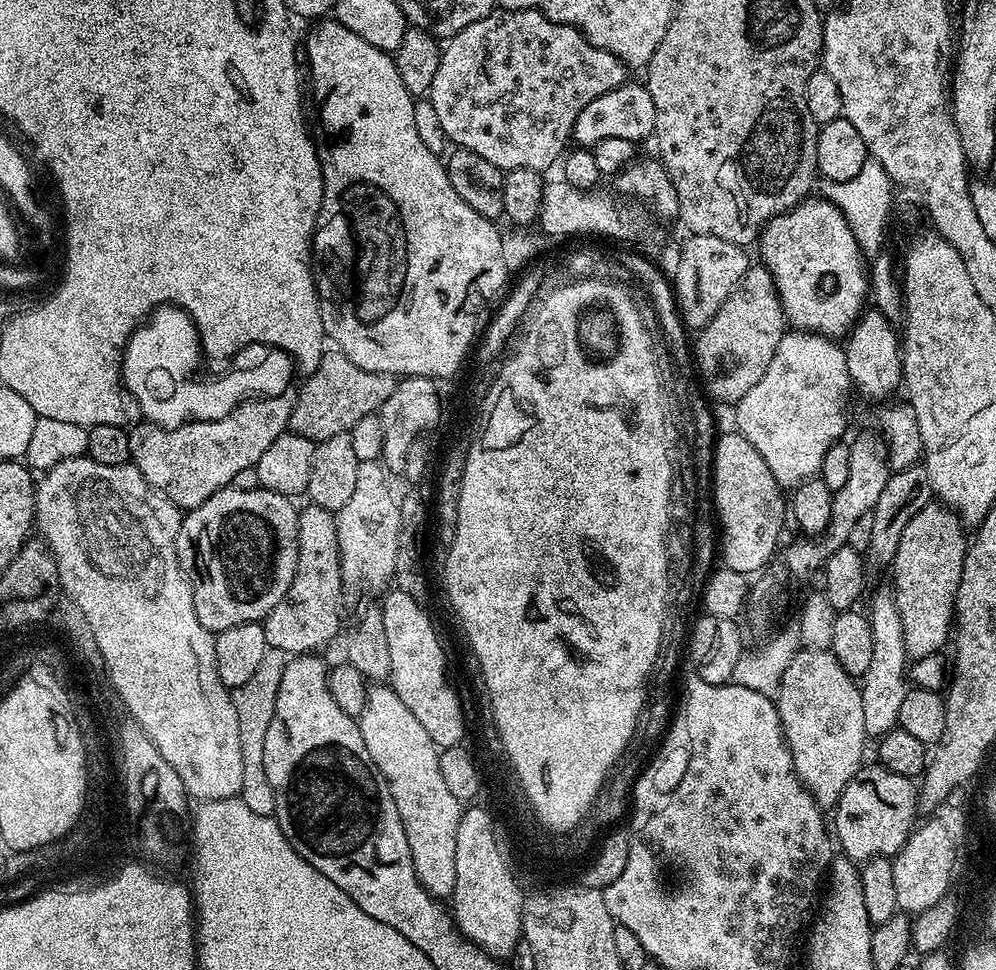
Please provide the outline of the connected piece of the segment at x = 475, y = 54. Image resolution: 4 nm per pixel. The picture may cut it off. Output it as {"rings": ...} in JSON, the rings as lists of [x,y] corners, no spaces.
{"rings":[[[506,8],[486,14],[486,18],[478,18],[478,22],[470,22],[470,26],[466,26],[466,30],[454,34],[443,45],[438,62],[438,74],[434,74],[434,82],[430,86],[427,99],[432,101],[438,119],[442,121],[442,130],[453,145],[466,150],[474,150],[474,154],[482,154],[482,158],[486,158],[486,162],[494,162],[494,166],[498,166],[502,170],[525,168],[526,170],[543,173],[544,168],[550,167],[556,159],[557,163],[565,155],[566,149],[569,147],[567,144],[570,144],[572,140],[574,122],[578,122],[578,114],[582,114],[582,110],[586,106],[590,106],[590,102],[594,102],[594,98],[602,98],[623,89],[620,87],[623,86],[624,79],[628,75],[630,75],[629,69],[618,57],[591,44],[578,28],[569,24],[554,22],[534,8],[523,8],[522,10]]]}

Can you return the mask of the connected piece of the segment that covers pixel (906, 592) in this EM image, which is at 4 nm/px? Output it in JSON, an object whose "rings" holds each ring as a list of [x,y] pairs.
{"rings":[[[929,502],[925,508],[918,510],[918,514],[914,514],[910,522],[906,522],[906,530],[902,530],[902,539],[898,541],[898,554],[894,554],[890,565],[890,587],[898,606],[898,618],[902,618],[904,649],[913,661],[939,653],[947,640],[949,643],[956,611],[956,591],[960,585],[964,556],[968,553],[970,543],[969,537],[964,537],[964,532],[966,528],[961,524],[960,517],[939,502]]]}

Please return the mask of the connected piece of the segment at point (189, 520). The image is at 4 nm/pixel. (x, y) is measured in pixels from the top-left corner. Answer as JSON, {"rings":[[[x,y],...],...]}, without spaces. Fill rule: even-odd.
{"rings":[[[229,486],[220,489],[210,498],[206,498],[206,502],[202,502],[202,506],[191,509],[181,519],[178,538],[176,539],[178,562],[185,576],[188,577],[188,581],[192,583],[194,610],[198,614],[198,622],[202,622],[202,626],[206,626],[208,632],[215,634],[222,630],[230,630],[230,626],[262,622],[270,614],[270,610],[274,610],[274,606],[278,606],[278,602],[282,602],[287,597],[290,586],[294,582],[294,574],[298,570],[298,518],[300,513],[297,505],[292,504],[295,503],[289,497],[274,494],[274,490],[266,490],[262,487],[254,490],[238,490]]]}

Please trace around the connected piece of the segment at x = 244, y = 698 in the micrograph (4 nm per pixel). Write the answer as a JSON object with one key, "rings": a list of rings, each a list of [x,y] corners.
{"rings":[[[269,648],[266,654],[262,654],[258,671],[243,686],[231,689],[234,714],[238,714],[238,742],[242,742],[242,786],[239,799],[243,800],[246,806],[250,806],[254,814],[263,816],[273,815],[276,811],[276,795],[270,786],[270,778],[266,778],[264,751],[266,750],[266,730],[270,730],[270,722],[274,718],[274,708],[278,702],[278,686],[282,686],[282,670],[285,663],[285,653],[278,651],[277,648]]]}

